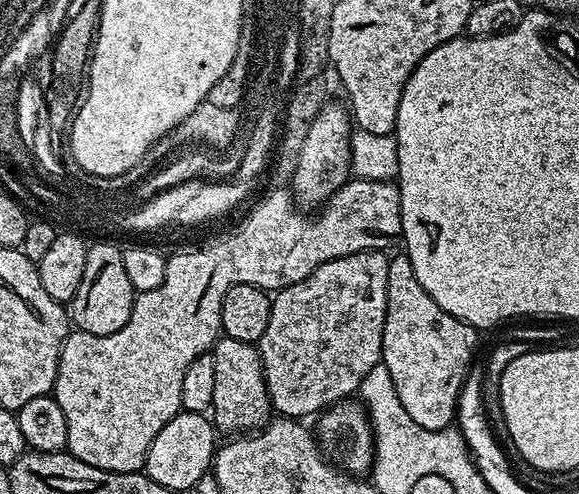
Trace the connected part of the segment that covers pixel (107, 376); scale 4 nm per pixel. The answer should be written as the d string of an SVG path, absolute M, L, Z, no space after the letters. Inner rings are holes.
M353 177L350 178L349 182L344 183L329 198L329 202L314 214L317 215L314 219L308 219L305 216L308 214L305 213L301 213L301 216L297 216L297 214L299 214L298 208L295 206L288 190L273 191L270 195L263 196L246 213L245 220L238 225L237 231L231 232L226 239L221 239L218 243L211 244L210 247L201 247L198 251L177 251L174 255L170 254L167 258L167 277L163 277L163 285L159 285L159 289L140 292L134 298L131 317L127 321L127 325L123 325L123 329L119 329L119 333L96 335L95 333L87 333L86 331L78 331L76 329L70 330L69 336L63 341L63 349L59 357L57 380L51 392L59 405L59 409L63 409L63 417L67 417L68 454L74 455L79 461L83 461L88 467L94 467L95 469L114 471L115 473L140 472L147 461L147 453L151 449L151 441L155 441L155 437L159 437L159 429L163 429L163 425L167 425L167 421L171 421L175 416L180 415L183 410L181 405L181 398L183 397L183 373L187 373L187 365L191 365L191 361L195 361L195 357L206 354L222 334L221 302L223 297L227 297L229 290L235 285L255 285L266 293L276 293L283 287L302 283L321 263L326 263L339 257L354 255L360 251L375 251L384 248L386 246L384 243L388 239L394 238L396 240L401 233L401 191L398 189L396 182L393 181Z

